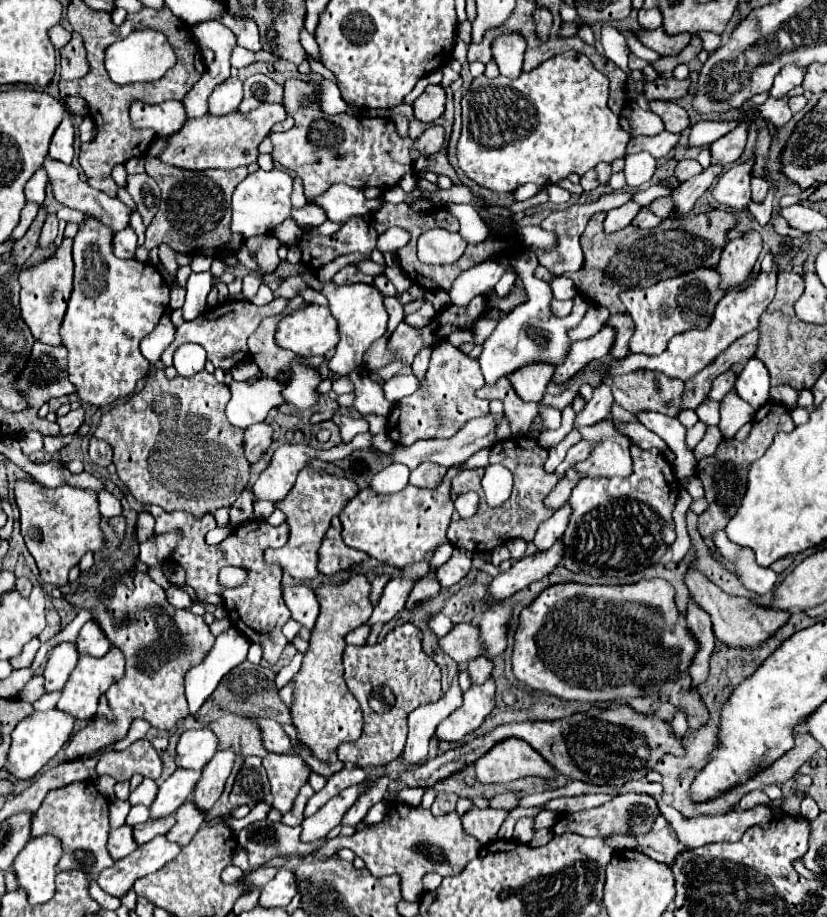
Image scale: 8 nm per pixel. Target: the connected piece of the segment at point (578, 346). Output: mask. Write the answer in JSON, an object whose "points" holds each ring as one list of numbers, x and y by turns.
{"points":[[610,326,602,328,598,334,586,338,586,340,570,344,570,352,566,354,564,364,562,366,558,364,558,368,552,376,552,382,554,384,564,384,578,370,582,370,586,364,604,358,610,352,612,344,614,344,614,328,610,328]]}

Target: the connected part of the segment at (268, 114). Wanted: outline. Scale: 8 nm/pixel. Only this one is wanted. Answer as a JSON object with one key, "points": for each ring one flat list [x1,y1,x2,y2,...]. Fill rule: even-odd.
{"points":[[260,104,258,108,254,108,254,112,248,114,242,114,240,110,230,112,226,116,204,114,202,118,186,120,186,124,168,138,168,146,158,158,166,164,180,166,186,170,208,170,208,168,230,170,238,166,248,166,258,158,258,144,266,138,270,128,276,122,282,122,284,118,286,112,282,104],[204,122,222,122,222,132,224,134,228,132,228,138,224,136,218,144,218,124,204,124]]}

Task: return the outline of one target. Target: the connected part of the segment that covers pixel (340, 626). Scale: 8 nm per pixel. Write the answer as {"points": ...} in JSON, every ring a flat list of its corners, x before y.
{"points":[[362,574,350,576,346,582,320,584,314,592,318,596,320,614,310,630,308,650,304,654,300,672,292,678,294,682,294,700,290,706,292,722,298,730,298,742,310,750,310,754,318,760,328,762,328,756,344,742,358,740,364,718,358,700,350,694,342,674,342,654,346,648,346,634,366,624,372,614,372,606,368,600,370,582]]}

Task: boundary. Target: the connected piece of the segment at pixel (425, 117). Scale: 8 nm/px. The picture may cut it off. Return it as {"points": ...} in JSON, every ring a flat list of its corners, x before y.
{"points":[[438,84,426,86,422,96,416,98,416,102,412,104,414,118,420,122,426,122,426,124,438,120,444,114,444,100,446,100,446,94,444,94,442,86,438,86]]}

